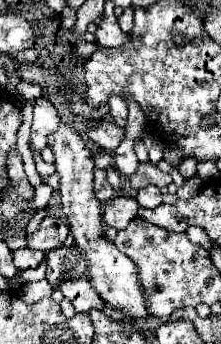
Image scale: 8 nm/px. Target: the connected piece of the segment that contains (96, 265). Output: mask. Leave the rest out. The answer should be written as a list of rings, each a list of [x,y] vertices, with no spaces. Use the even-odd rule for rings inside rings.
[[[61,124],[55,134],[49,136],[49,146],[55,152],[55,166],[59,174],[59,194],[61,194],[61,208],[69,220],[71,234],[75,238],[75,246],[79,246],[85,254],[89,280],[99,296],[111,304],[113,308],[125,312],[129,318],[143,318],[147,316],[147,308],[143,304],[143,288],[139,284],[137,266],[129,260],[119,248],[105,238],[103,222],[101,222],[101,204],[95,200],[93,192],[93,158],[87,142],[67,124]]]

